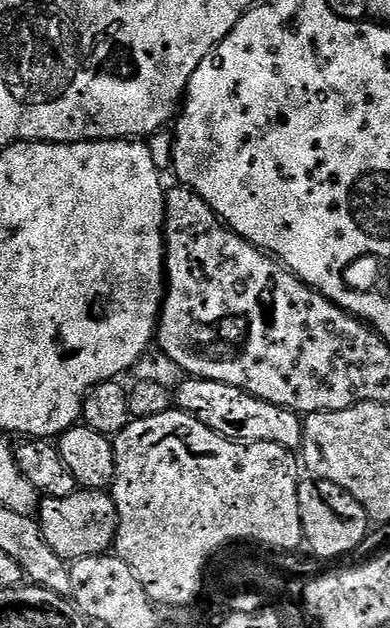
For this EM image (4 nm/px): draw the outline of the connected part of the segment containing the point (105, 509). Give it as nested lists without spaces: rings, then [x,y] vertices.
[[[79,489],[64,499],[44,498],[39,504],[37,518],[49,549],[65,561],[110,552],[115,542],[115,530],[119,528],[119,514],[106,490]]]

